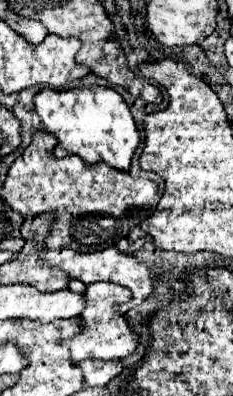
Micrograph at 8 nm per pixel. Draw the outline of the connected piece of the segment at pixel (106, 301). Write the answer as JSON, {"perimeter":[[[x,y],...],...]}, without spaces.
{"perimeter":[[[92,282],[86,284],[84,290],[84,312],[80,314],[82,320],[82,332],[76,334],[74,338],[62,340],[62,344],[70,350],[72,362],[82,362],[86,358],[96,358],[96,360],[114,360],[114,358],[124,358],[128,354],[134,352],[138,338],[130,332],[126,318],[118,312],[114,312],[114,304],[118,302],[128,302],[130,300],[130,292],[128,288],[114,284],[114,282]]]}

